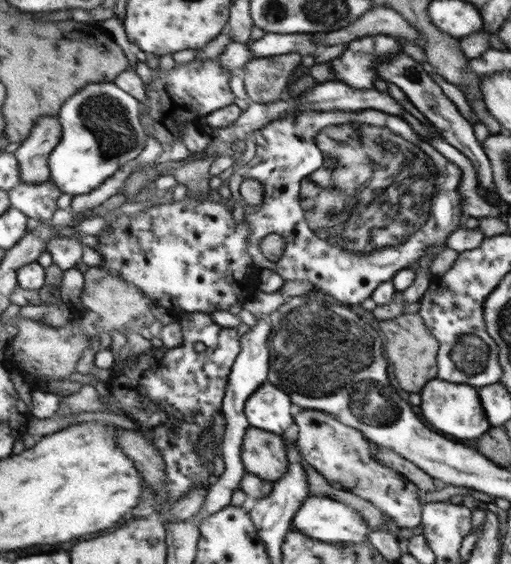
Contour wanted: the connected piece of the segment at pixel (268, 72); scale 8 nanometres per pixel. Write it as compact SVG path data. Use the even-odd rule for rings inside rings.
M297 53L252 58L243 65L243 88L248 102L278 101L286 90L290 71L300 64Z

